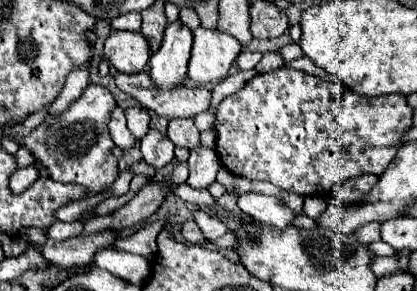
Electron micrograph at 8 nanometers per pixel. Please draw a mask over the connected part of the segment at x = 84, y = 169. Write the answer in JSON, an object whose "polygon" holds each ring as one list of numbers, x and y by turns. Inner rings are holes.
{"polygon":[[90,84,82,92,82,96,58,118,42,122,28,138,18,140,22,146,30,148,38,156,38,162,50,172,50,178,56,182,72,182,72,184,84,184,92,194,98,194,106,190,118,176,118,160,110,154,114,148,110,134,108,134,108,122,116,108,114,94,104,88],[44,144,48,158,44,154]]}

